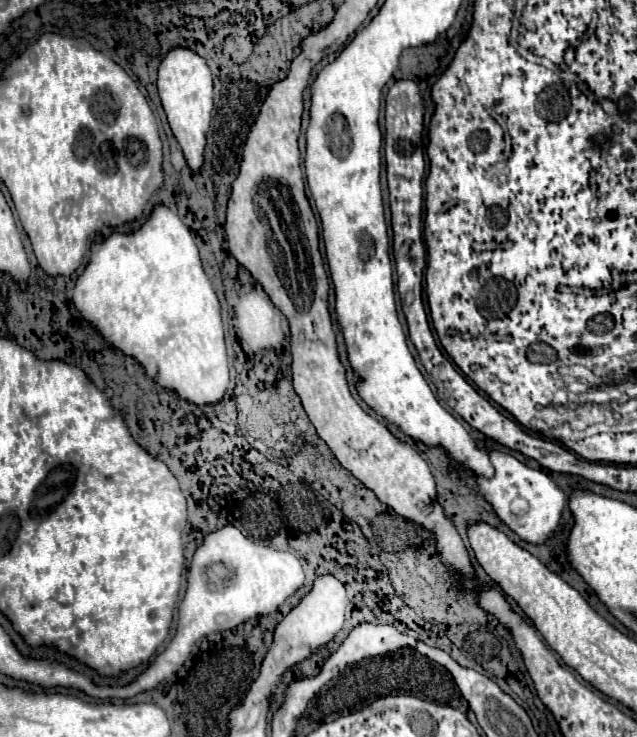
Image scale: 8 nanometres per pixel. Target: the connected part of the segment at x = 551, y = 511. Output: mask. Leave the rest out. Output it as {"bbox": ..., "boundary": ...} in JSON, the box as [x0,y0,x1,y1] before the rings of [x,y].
{"bbox":[475,448,567,544],"boundary":[[[487,448],[487,454],[495,466],[495,474],[493,474],[493,478],[475,476],[475,482],[481,490],[481,494],[493,506],[497,516],[511,530],[515,530],[523,540],[533,542],[533,544],[545,542],[559,526],[561,510],[567,504],[565,492],[561,488],[557,488],[555,482],[547,474],[525,466],[511,454],[505,454],[501,450],[491,450],[491,448]]]}

